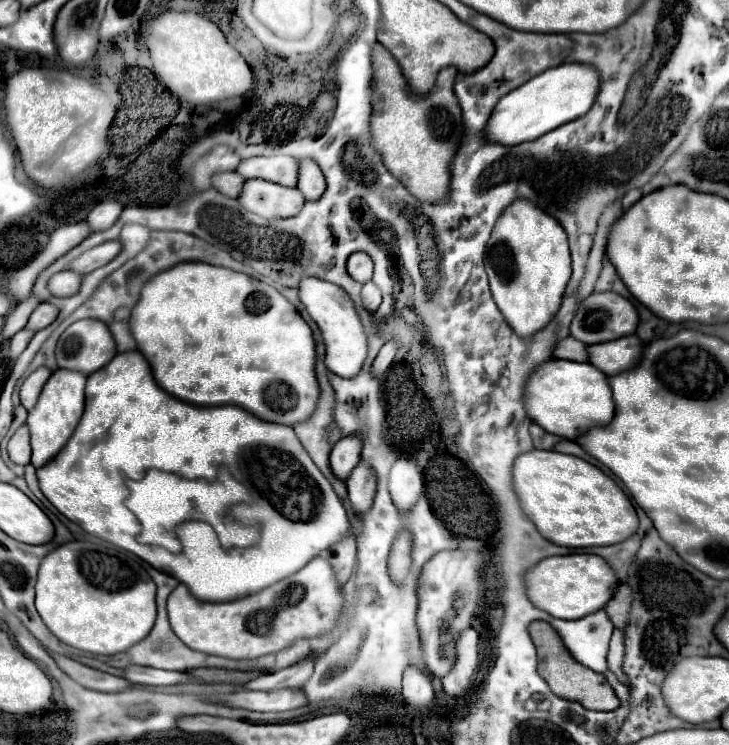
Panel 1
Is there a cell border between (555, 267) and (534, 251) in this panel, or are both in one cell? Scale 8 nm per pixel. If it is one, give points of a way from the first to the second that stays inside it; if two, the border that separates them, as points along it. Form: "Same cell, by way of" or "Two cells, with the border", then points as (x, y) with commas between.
Same cell, by way of (544, 261)

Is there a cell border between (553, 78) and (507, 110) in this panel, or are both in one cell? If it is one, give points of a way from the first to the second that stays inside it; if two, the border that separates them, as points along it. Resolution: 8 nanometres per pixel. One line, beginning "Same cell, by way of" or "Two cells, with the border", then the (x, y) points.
Same cell, by way of (533, 86)

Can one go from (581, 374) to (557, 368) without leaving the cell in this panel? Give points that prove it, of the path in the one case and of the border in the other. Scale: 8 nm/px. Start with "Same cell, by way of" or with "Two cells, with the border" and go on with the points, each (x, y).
Same cell, by way of (567, 374)

